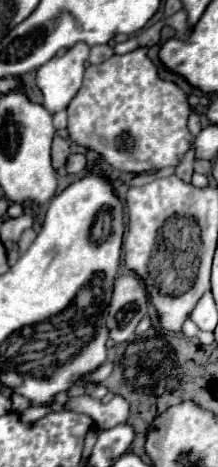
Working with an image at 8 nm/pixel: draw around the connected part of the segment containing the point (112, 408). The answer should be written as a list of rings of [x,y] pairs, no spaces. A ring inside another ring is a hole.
[[[88,395],[74,397],[74,399],[70,399],[66,409],[90,415],[100,429],[116,427],[120,423],[126,423],[126,419],[128,419],[128,403],[126,403],[126,399],[122,399],[118,395],[113,397],[112,401],[106,403],[106,405],[100,403],[98,399],[88,397]]]

